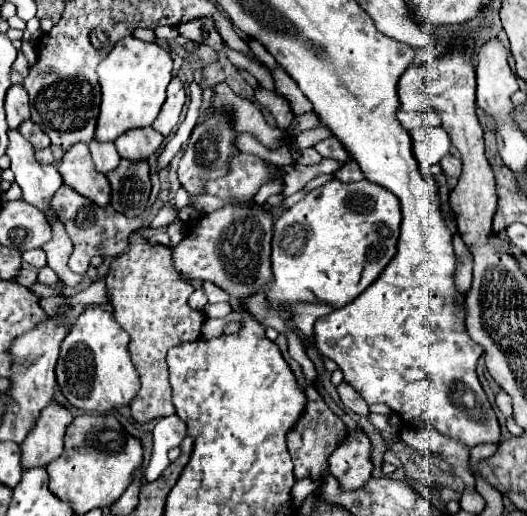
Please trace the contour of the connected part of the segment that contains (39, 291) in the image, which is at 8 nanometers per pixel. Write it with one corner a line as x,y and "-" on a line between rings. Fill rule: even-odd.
59,280
59,283
55,287
48,287
44,284
41,284
39,281
36,281
29,287
29,289
38,298
46,298
49,296
61,296
65,287
65,284
61,280

